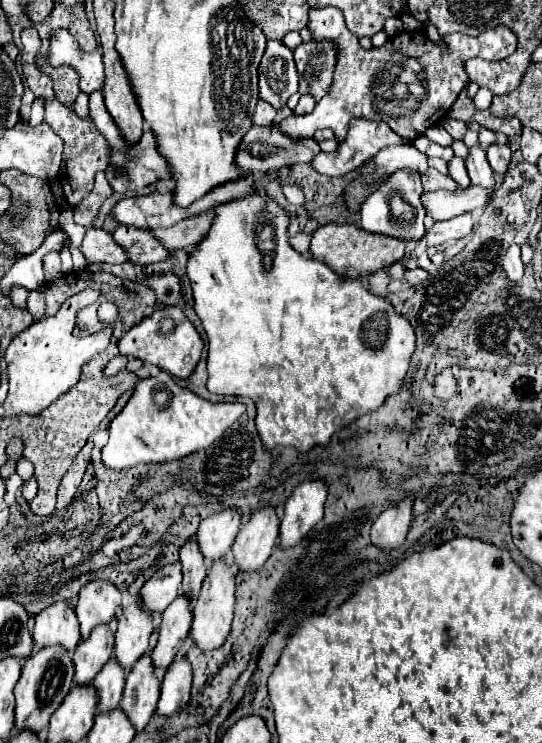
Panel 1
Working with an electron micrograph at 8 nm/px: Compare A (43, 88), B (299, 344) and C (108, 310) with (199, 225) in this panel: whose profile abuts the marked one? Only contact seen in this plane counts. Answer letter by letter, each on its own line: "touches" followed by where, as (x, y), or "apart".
A: apart
B: touches (206, 231)
C: apart

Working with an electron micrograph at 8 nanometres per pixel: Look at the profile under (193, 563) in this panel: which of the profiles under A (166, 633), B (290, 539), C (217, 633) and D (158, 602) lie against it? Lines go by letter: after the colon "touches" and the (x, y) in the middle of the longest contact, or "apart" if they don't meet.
A: touches (187, 595)
B: apart
C: touches (202, 584)
D: touches (181, 573)

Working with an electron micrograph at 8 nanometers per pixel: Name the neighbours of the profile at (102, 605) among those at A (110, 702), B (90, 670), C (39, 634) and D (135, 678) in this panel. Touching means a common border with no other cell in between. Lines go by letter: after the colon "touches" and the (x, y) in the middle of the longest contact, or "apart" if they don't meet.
A: apart
B: touches (93, 628)
C: touches (79, 623)
D: apart

